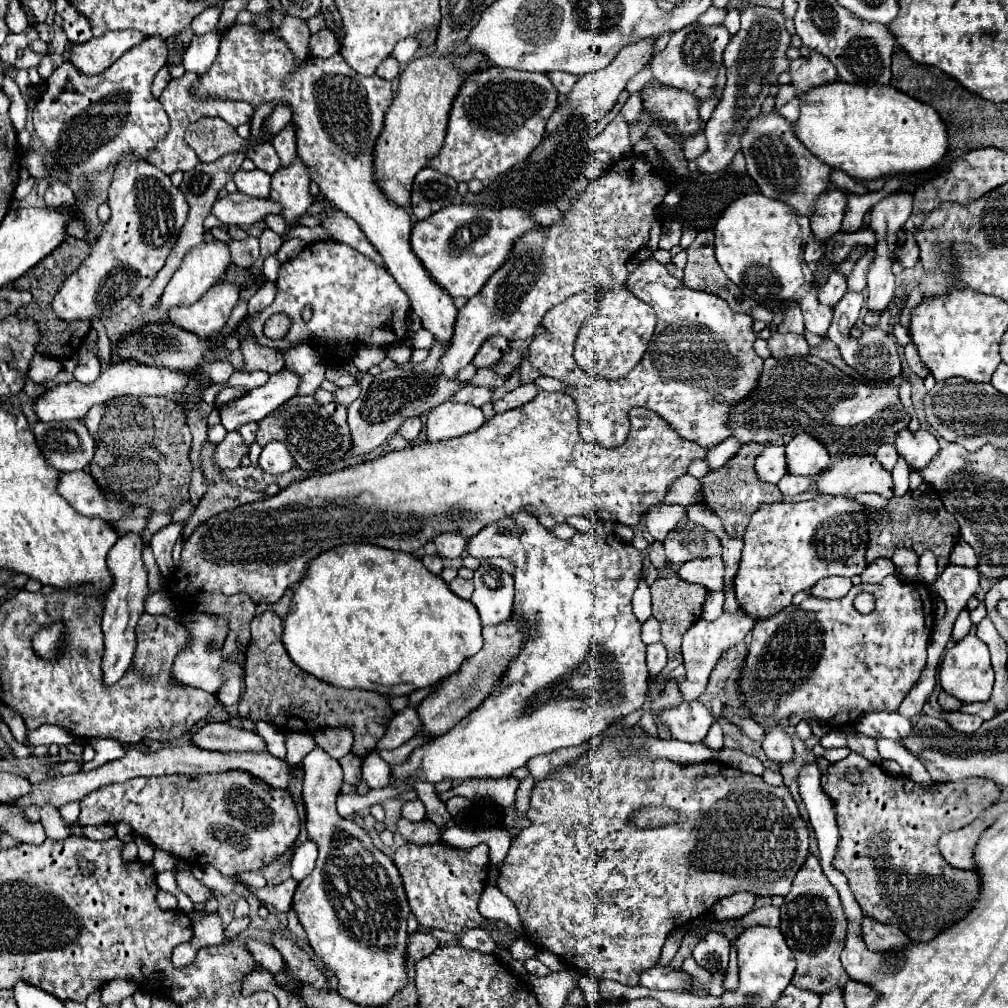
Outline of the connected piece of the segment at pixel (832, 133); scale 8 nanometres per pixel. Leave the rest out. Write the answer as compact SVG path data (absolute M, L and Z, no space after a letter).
M836 81L832 85L812 89L812 93L804 93L800 99L800 119L796 121L794 129L800 141L804 141L804 147L810 149L810 153L822 163L830 165L832 169L840 169L854 179L872 181L894 173L924 173L940 165L948 153L948 129L940 115L930 105L912 99L890 85L862 87Z

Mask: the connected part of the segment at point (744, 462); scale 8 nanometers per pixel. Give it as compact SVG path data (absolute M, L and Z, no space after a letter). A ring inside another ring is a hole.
M746 443L746 445L740 447L740 451L724 467L720 467L716 471L708 471L700 479L702 499L706 499L704 503L718 503L718 517L722 519L722 525L724 525L724 529L726 529L726 533L730 537L734 537L736 529L746 531L752 513L764 501L770 501L770 503L778 501L778 487L762 483L762 481L756 481L756 475L752 473L752 461L760 453L760 449L764 449L764 445Z

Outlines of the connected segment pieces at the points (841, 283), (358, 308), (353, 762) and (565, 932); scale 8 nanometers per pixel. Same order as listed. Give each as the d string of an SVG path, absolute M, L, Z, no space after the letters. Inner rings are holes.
M834 269L828 281L820 287L820 303L834 307L842 299L844 293L846 293L846 277L838 269Z
M318 241L318 243L306 245L298 257L294 257L292 261L286 261L280 267L278 279L276 279L276 299L270 307L266 307L260 313L258 319L254 319L250 323L250 327L252 327L258 343L268 345L278 351L288 349L290 345L294 345L294 341L306 341L310 331L320 333L322 337L330 337L330 339L344 337L344 341L358 341L368 347L378 347L378 345L396 343L404 337L404 325L406 325L408 311L410 311L408 296L385 268L376 267L372 261L368 261L368 257L364 257L362 253L358 253L356 249L352 249L346 243ZM306 307L312 309L312 319L308 323L302 321L302 311ZM276 313L290 317L290 329L282 339L270 339L264 335L264 323Z
M354 753L344 755L344 759L340 759L340 765L344 769L344 781L350 785L356 785L356 777L358 777L358 767L362 765L360 759Z
M592 749L588 757L576 761L576 765L568 765L568 769L560 769L556 777L548 777L548 781L540 781L532 789L530 809L526 817L532 821L530 827L522 829L518 837L512 841L510 851L502 863L498 889L510 897L518 909L524 937L532 941L538 949L546 949L558 955L564 963L580 972L587 973L596 979L612 979L622 985L638 985L640 975L654 967L660 957L660 949L672 929L686 925L688 921L708 915L710 907L732 893L750 891L754 895L786 895L790 891L792 879L798 869L804 865L810 845L808 823L800 817L796 803L788 791L788 787L772 787L762 777L744 773L740 769L728 769L724 763L698 763L698 765L676 765L672 761L620 761L620 757L612 757L608 749ZM642 807L670 807L676 809L678 821L666 827L636 827L632 815Z

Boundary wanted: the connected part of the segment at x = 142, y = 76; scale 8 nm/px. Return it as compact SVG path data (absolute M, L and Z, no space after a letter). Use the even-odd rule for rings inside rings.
M146 37L142 45L124 53L102 75L84 75L70 61L52 73L44 95L32 109L32 119L36 137L54 153L66 177L106 173L118 167L126 155L148 161L148 155L170 131L166 111L150 93L152 79L164 65L166 43L160 37Z

